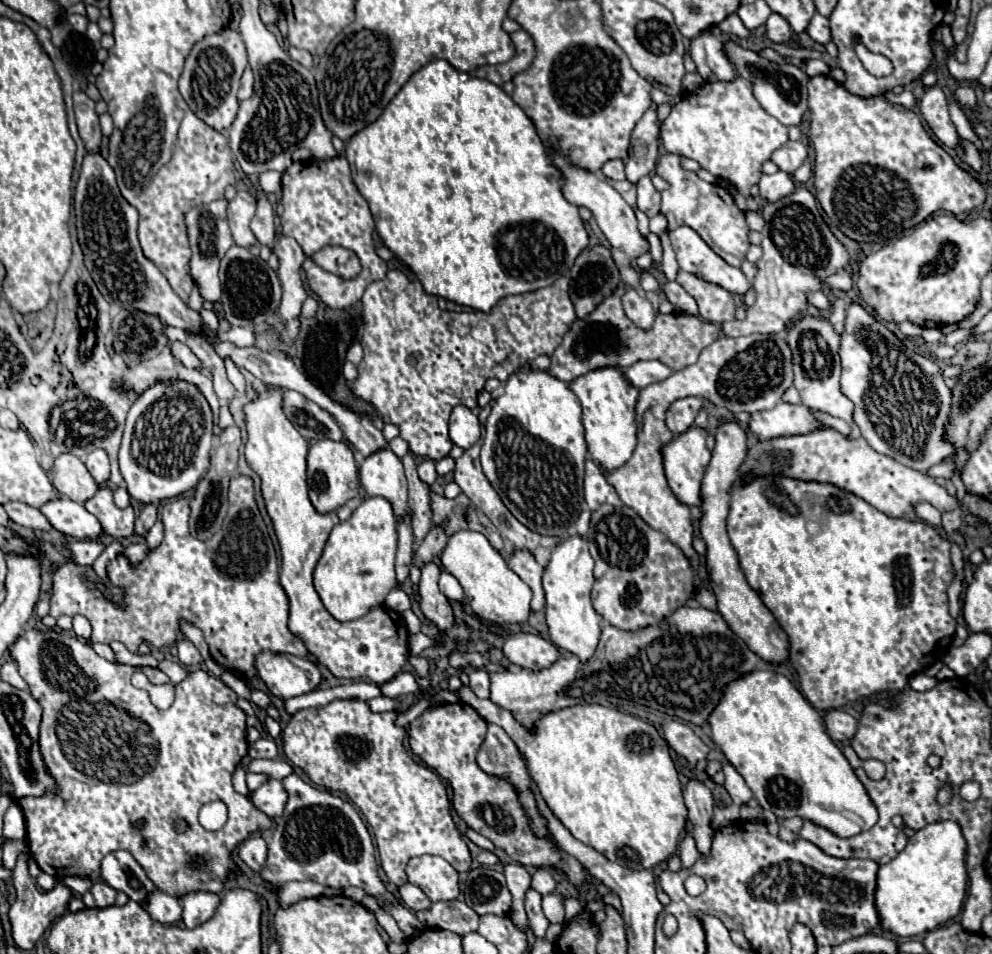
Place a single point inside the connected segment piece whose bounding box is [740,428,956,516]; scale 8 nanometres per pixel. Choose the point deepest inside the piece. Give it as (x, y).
(825, 455)

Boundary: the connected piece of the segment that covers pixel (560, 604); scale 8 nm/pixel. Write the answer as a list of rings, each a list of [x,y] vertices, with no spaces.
[[[572,534],[562,542],[558,542],[558,546],[550,552],[550,562],[544,568],[544,576],[542,576],[550,638],[558,648],[576,654],[582,662],[592,658],[600,640],[602,616],[592,608],[592,600],[590,600],[590,590],[594,584],[592,570],[594,570],[594,560],[588,552],[588,542],[582,536]]]

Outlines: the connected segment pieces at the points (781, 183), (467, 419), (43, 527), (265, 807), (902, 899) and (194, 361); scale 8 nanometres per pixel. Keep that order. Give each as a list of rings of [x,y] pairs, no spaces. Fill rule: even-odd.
[[[776,172],[776,174],[770,174],[770,176],[762,176],[760,182],[758,182],[758,188],[760,188],[760,196],[768,202],[778,202],[780,198],[792,194],[794,190],[794,182],[792,182],[792,176],[786,174],[786,172]]]
[[[456,406],[450,416],[450,440],[468,450],[480,440],[480,422],[478,416],[466,406]]]
[[[6,502],[4,504],[4,510],[8,512],[10,520],[24,526],[24,528],[30,528],[30,530],[36,530],[36,532],[50,532],[52,530],[52,524],[44,518],[44,514],[28,504],[22,504],[22,502]]]
[[[268,780],[266,784],[262,784],[258,790],[254,790],[250,794],[250,800],[266,816],[278,818],[282,814],[284,806],[286,806],[288,794],[286,794],[286,790],[284,790],[284,786],[282,786],[280,780]]]
[[[936,822],[918,830],[894,860],[878,868],[876,912],[880,914],[880,928],[910,938],[954,918],[966,896],[964,858],[966,840],[956,822]]]
[[[172,342],[172,356],[176,360],[180,360],[186,368],[200,368],[202,362],[198,360],[198,356],[186,346],[186,344],[180,344],[180,342]]]

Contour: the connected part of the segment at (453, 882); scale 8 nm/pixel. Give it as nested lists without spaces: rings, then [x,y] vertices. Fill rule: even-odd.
[[[416,856],[406,866],[408,882],[416,884],[432,902],[458,898],[458,872],[440,856]]]

